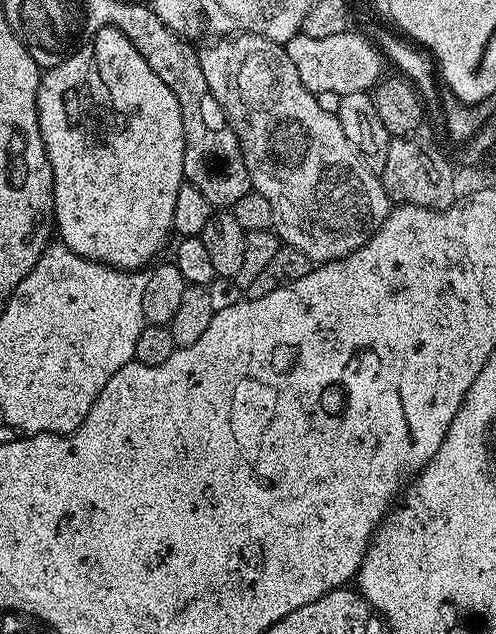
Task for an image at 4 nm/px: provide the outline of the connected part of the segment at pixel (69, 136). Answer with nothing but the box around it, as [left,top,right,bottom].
[36,26,186,270]

